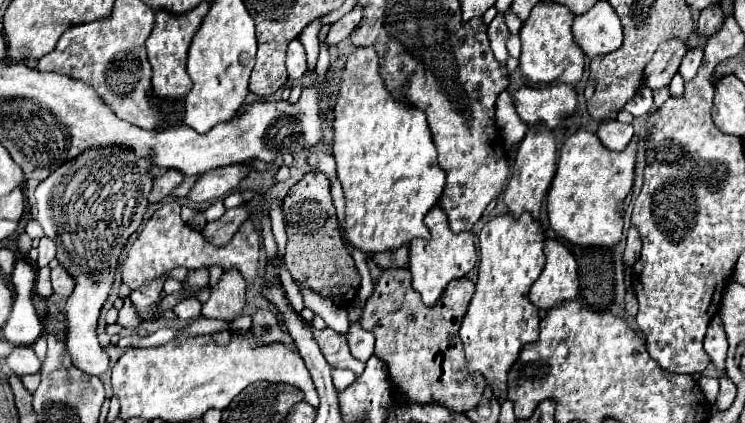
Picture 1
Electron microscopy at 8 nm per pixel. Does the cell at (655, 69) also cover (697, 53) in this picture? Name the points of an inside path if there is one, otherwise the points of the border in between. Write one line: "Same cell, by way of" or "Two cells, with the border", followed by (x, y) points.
Two cells, with the border (678, 74), (678, 70), (681, 66), (683, 57), (685, 57), (685, 55), (690, 50), (692, 50), (692, 48)

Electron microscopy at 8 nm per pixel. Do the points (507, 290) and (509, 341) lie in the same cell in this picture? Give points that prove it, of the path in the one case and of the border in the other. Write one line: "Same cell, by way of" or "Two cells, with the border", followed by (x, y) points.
Same cell, by way of (511, 316)

